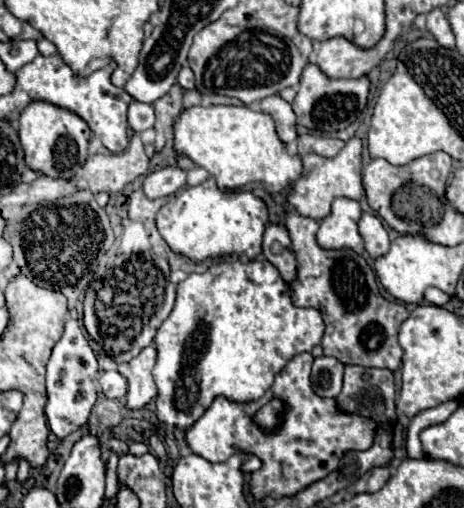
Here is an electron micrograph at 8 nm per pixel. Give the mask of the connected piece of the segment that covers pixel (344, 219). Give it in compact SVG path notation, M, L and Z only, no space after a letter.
M337 198L331 206L327 218L321 220L317 240L323 248L351 248L355 252L363 252L363 238L359 234L359 218L361 204L351 198Z

